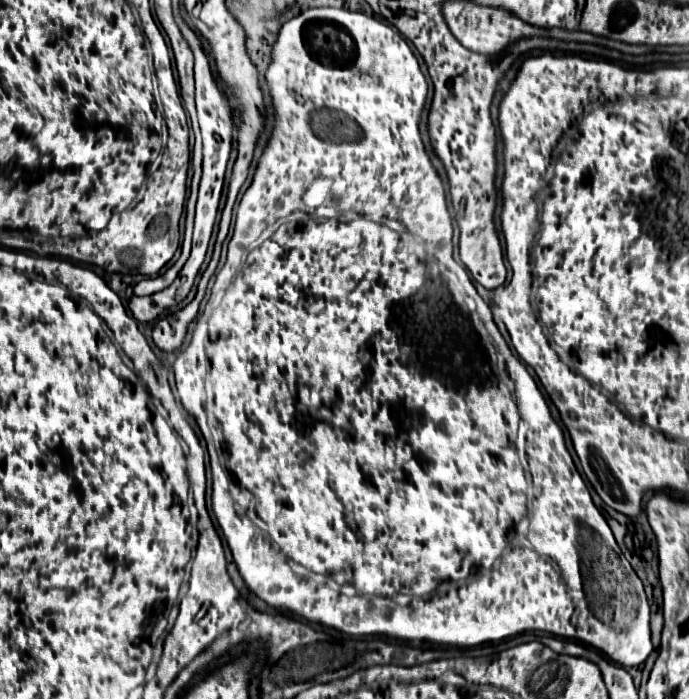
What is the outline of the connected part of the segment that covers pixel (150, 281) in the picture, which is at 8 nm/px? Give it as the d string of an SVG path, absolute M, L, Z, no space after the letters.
M176 262L176 264L174 264L172 268L168 268L164 274L160 274L160 276L156 276L156 278L144 278L142 282L136 284L134 294L136 294L136 296L150 296L150 294L156 294L156 292L168 288L168 286L174 282L174 278L178 276L180 270L182 270L182 262Z

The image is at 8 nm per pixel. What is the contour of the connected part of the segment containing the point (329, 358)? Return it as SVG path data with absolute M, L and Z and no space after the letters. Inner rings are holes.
M333 7L310 8L310 10L304 10L300 16L288 20L288 22L280 28L276 46L272 48L272 62L270 62L270 66L268 66L268 70L266 70L266 82L268 82L270 96L272 96L274 110L276 110L276 126L274 126L272 138L270 138L270 142L268 142L268 146L266 146L266 150L264 150L264 154L262 154L262 158L260 158L260 162L258 162L254 180L252 180L250 188L244 192L244 196L242 196L238 208L244 210L244 212L246 212L246 208L248 208L250 212L248 212L246 216L256 218L256 224L260 224L260 232L262 232L264 224L270 226L270 224L278 222L280 218L288 218L288 214L304 212L302 196L308 192L308 188L312 186L314 180L324 180L324 178L328 178L328 180L332 180L330 196L332 196L332 200L334 200L334 204L336 204L336 208L338 208L340 214L338 214L338 220L314 220L314 218L310 218L308 222L286 222L286 224L282 224L282 226L280 226L268 240L264 240L258 248L254 248L254 250L248 254L248 258L246 258L242 270L238 272L238 276L234 278L234 282L226 288L226 294L224 294L220 306L212 312L212 316L210 316L210 320L208 320L208 346L206 346L206 336L200 334L200 332L196 330L192 344L190 344L188 348L180 350L180 352L178 352L178 358L176 358L176 362L174 362L174 374L176 374L178 396L184 398L184 402L188 404L188 412L196 418L200 430L208 436L208 442L210 442L210 448L208 448L208 450L210 450L210 464L212 464L212 476L214 476L212 510L226 510L226 512L228 512L228 514L226 514L228 520L220 520L218 524L220 524L220 528L222 528L222 532L224 532L224 538L226 538L226 542L228 542L228 546L230 546L230 552L232 552L232 556L234 556L234 562L236 562L236 566L238 566L238 570L240 570L244 582L248 584L248 588L250 588L252 592L256 592L264 602L268 602L268 604L270 604L272 608L276 608L276 610L284 610L284 612L290 612L290 614L298 614L298 616L302 616L302 618L308 620L308 622L318 622L318 624L322 624L322 626L330 626L330 628L336 628L336 630L342 630L342 632L346 632L346 634L354 634L354 636L364 636L364 634L384 634L384 636L392 636L392 638L400 638L400 640L408 640L408 642L420 642L420 640L426 640L426 642L432 642L432 644L446 644L446 646L469 648L487 642L501 641L508 637L516 636L516 634L521 634L522 632L540 631L554 634L554 636L562 636L562 638L568 640L575 639L575 641L579 641L582 644L587 644L587 646L595 648L599 652L603 652L605 655L610 656L616 664L620 664L620 666L624 666L624 668L640 666L640 664L648 658L648 654L652 652L652 642L650 642L650 604L648 604L648 596L646 596L646 592L644 592L642 580L636 576L636 572L632 570L630 562L628 562L628 560L624 558L624 554L620 552L620 548L618 548L618 544L616 544L616 540L614 540L614 536L612 536L610 526L606 524L604 516L598 512L598 508L594 506L594 502L592 502L592 498L590 498L590 492L588 492L588 488L586 488L582 476L578 474L578 470L576 470L576 466L574 466L574 462L572 462L570 452L566 450L562 428L560 428L560 426L554 422L554 418L550 416L548 404L546 404L544 396L540 394L536 382L534 382L534 380L530 378L530 374L526 372L524 364L520 364L520 360L518 360L516 356L512 356L512 352L510 352L508 344L504 342L502 334L496 330L490 308L488 308L486 302L478 296L478 292L474 290L474 286L468 288L468 296L476 300L476 304L478 304L478 314L484 316L484 324L486 324L486 328L490 330L490 336L494 338L494 342L496 342L500 354L506 358L506 370L508 370L510 380L514 382L514 398L512 398L510 388L498 378L498 372L492 370L490 360L488 360L488 354L486 354L486 348L482 346L482 340L480 340L480 336L478 336L478 330L474 328L472 318L466 316L466 314L456 306L456 302L452 300L452 294L450 294L446 282L444 282L442 276L440 276L438 262L442 262L450 272L456 272L456 278L462 276L462 268L460 268L454 260L446 260L446 258L440 256L440 252L452 252L452 218L450 218L450 212L448 212L448 206L446 206L446 194L444 194L442 180L440 180L438 172L434 170L434 166L432 166L432 162L430 162L426 150L424 150L420 132L418 132L418 122L420 122L420 114L422 114L422 108L424 108L424 102L426 102L428 84L426 84L426 78L424 78L424 74L422 74L420 66L418 66L418 60L416 60L416 56L412 54L408 42L400 36L400 32L398 32L396 28L388 25L376 16L368 16L362 14L362 12L350 12L350 10L340 10L340 8ZM380 220L398 220L398 222L402 222L402 224L406 226L406 230L404 230L404 232L394 232L392 228L388 228L388 226L386 226L384 222L380 222ZM422 242L426 242L428 246L432 246L436 264L434 264L434 258L428 258L428 256L426 256L426 250L424 250L424 244L422 244ZM518 412L520 412L520 416L530 424L528 438L526 438L526 454L528 454L528 466L530 466L530 474L532 474L532 490L534 490L532 518L530 518L530 528L528 528L528 540L530 540L530 544L532 544L532 550L528 550L528 548L514 548L514 550L510 550L510 552L506 552L506 554L502 556L504 548L508 546L508 540L506 540L508 528L512 528L514 524L518 524L518 522L526 516L526 494L524 494L524 492L526 492L526 476L524 476L524 470L522 470L522 464L520 464L516 446L514 446L514 440L516 440L516 428L518 428L518 422L520 422ZM212 436L214 436L214 442L220 442L222 458L220 458L218 450L214 448ZM288 558L294 560L294 562L298 562L298 564L302 564L304 568L308 568L308 570L312 570L312 572L318 572L318 574L328 574L328 572L330 572L330 576L332 576L334 582L338 582L338 584L344 584L344 580L348 580L348 582L354 584L356 590L358 590L360 594L364 594L364 596L390 596L390 594L402 592L402 594L410 594L410 596L426 598L426 596L430 596L432 592L436 592L436 594L434 594L434 598L430 598L430 600L416 602L416 608L410 608L410 606L406 606L406 608L394 606L394 610L376 610L376 608L370 608L368 612L354 612L352 608L344 610L344 604L336 602L336 596L332 594L332 588L330 588L328 584L322 584L322 586L326 588L326 590L322 590L322 586L318 586L318 584L310 584L310 582L306 582L306 580L302 582L298 574L290 574Z

